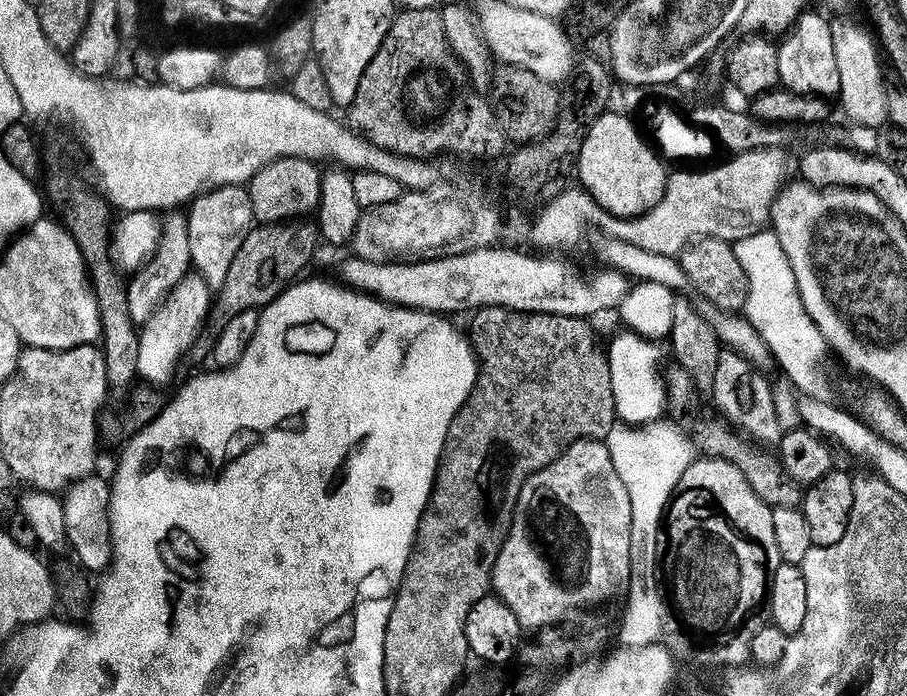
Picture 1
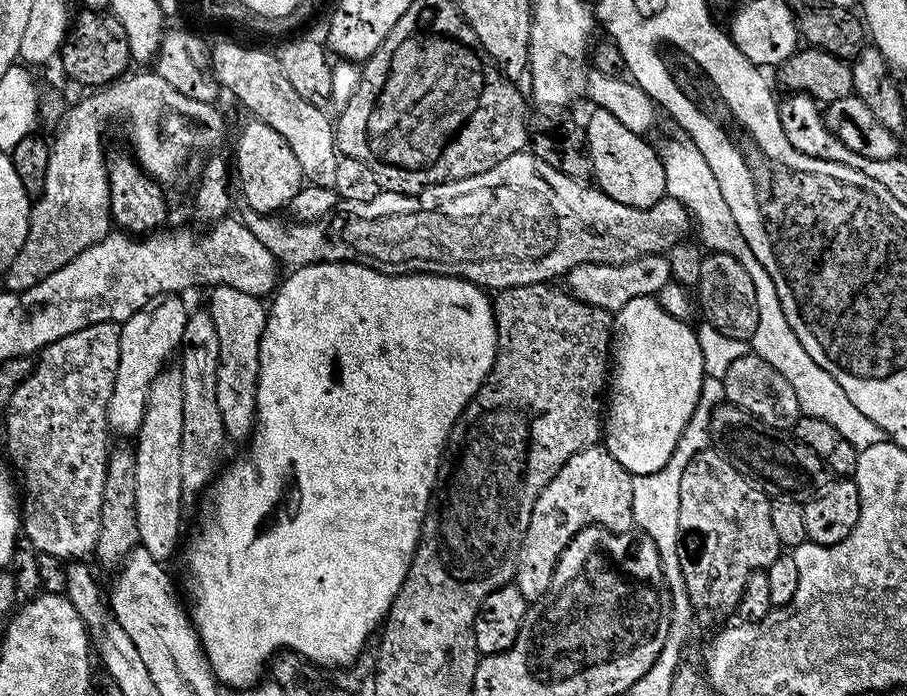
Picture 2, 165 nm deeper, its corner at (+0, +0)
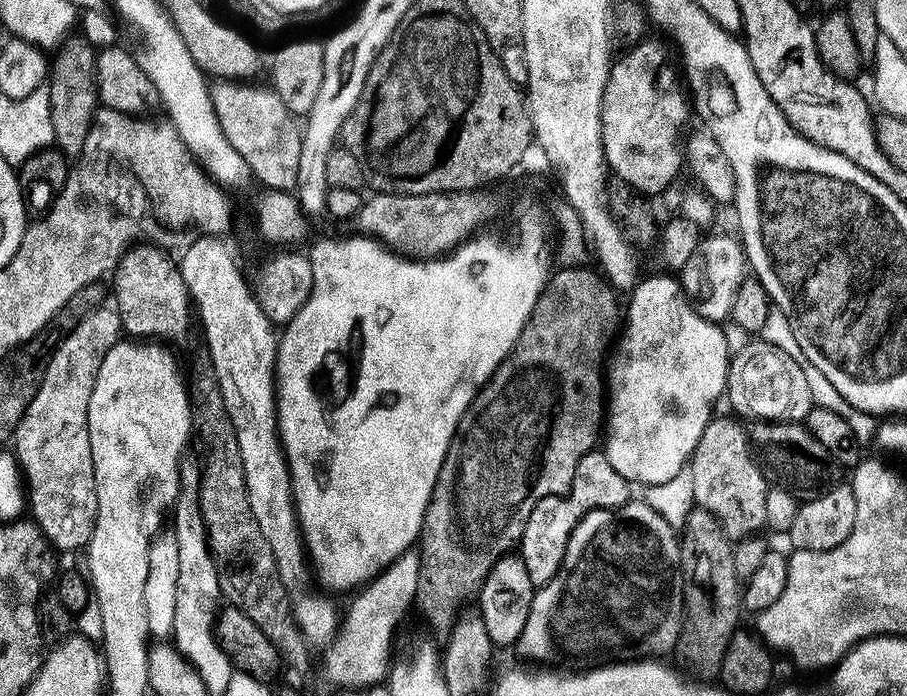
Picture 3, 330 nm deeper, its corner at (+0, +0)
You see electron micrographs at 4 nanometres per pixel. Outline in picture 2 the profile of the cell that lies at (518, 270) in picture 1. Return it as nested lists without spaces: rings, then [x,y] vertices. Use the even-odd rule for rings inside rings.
[[[651,252],[642,258],[634,258],[625,264],[583,264],[574,266],[566,277],[567,291],[582,302],[602,306],[608,312],[617,313],[634,298],[659,297],[662,286],[673,283],[667,255]]]

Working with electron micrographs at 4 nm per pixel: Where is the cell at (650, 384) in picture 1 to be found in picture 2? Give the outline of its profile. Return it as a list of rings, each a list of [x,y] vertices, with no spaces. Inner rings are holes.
[[[653,296],[634,298],[613,317],[610,349],[610,385],[602,442],[608,453],[632,475],[656,473],[670,460],[678,438],[700,400],[706,382],[697,331],[687,322],[671,318]]]

